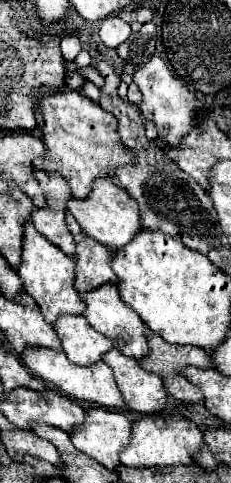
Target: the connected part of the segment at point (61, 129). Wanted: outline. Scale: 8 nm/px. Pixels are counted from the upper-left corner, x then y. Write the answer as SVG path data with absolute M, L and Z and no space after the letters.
M59 90L55 94L43 94L39 98L41 110L41 134L47 156L35 158L33 166L45 172L59 172L75 198L85 198L89 194L91 182L111 174L115 166L131 160L129 150L121 146L117 136L117 118L103 110L97 102L81 96L77 90Z

